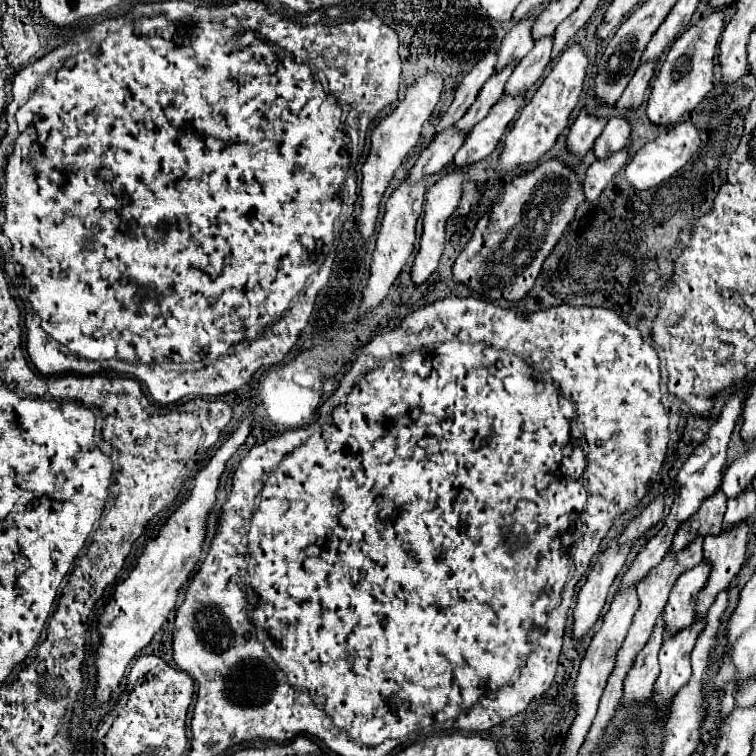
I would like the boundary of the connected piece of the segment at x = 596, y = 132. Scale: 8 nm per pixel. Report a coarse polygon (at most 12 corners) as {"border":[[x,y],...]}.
{"border":[[580,111],[566,139],[582,161],[600,137],[606,119]]}

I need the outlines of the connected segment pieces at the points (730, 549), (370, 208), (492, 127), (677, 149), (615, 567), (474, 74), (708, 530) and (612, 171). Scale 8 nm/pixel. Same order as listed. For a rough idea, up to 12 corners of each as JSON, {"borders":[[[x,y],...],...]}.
{"borders":[[[748,525],[708,537],[710,575],[696,597],[694,621],[706,617],[746,559]],[[424,75],[372,131],[358,233],[370,239],[396,169],[442,91]],[[502,97],[454,157],[460,169],[486,159],[522,105]],[[690,121],[662,131],[626,165],[646,191],[682,169],[700,145]],[[610,543],[578,593],[574,641],[598,621],[630,545]],[[490,51],[458,85],[436,135],[452,127],[476,101],[492,75]],[[726,497],[704,501],[676,531],[670,553],[696,537],[720,535]],[[626,149],[594,161],[582,191],[588,203],[596,201],[616,171],[626,163]]]}

